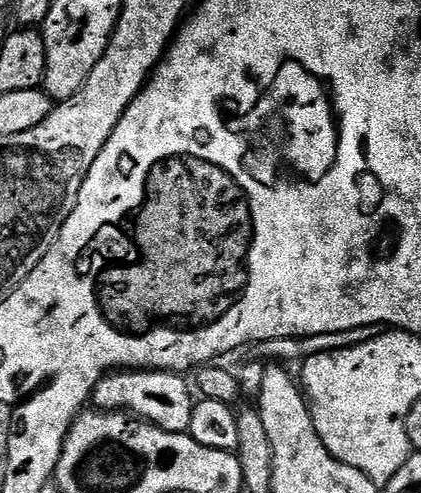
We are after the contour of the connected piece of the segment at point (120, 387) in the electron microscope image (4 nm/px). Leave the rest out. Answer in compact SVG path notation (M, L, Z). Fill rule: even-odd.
M121 369L105 376L96 385L91 401L101 410L118 410L136 415L146 422L154 423L166 432L183 434L190 424L194 405L193 387L189 379L170 370L130 370Z

